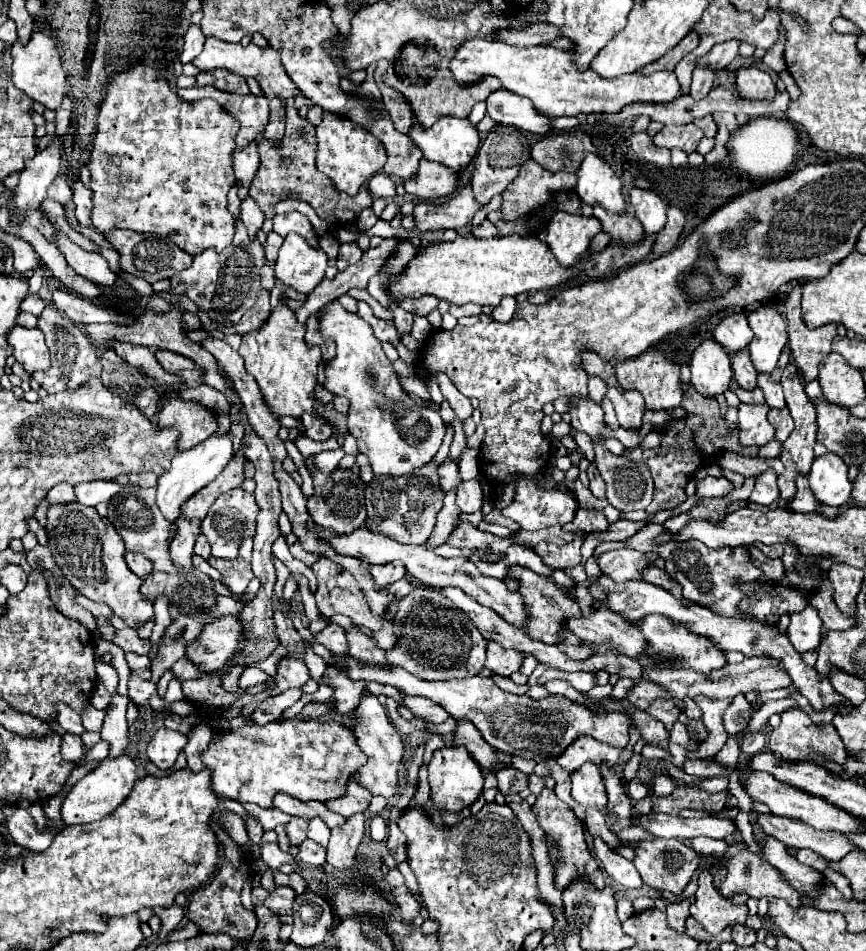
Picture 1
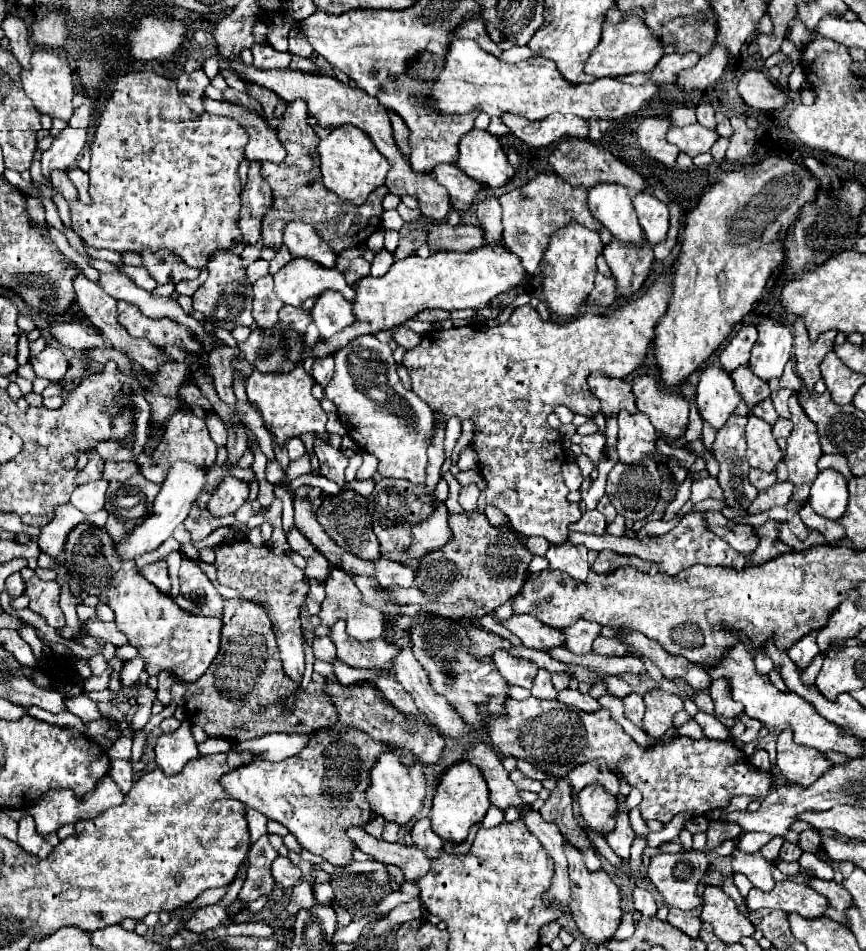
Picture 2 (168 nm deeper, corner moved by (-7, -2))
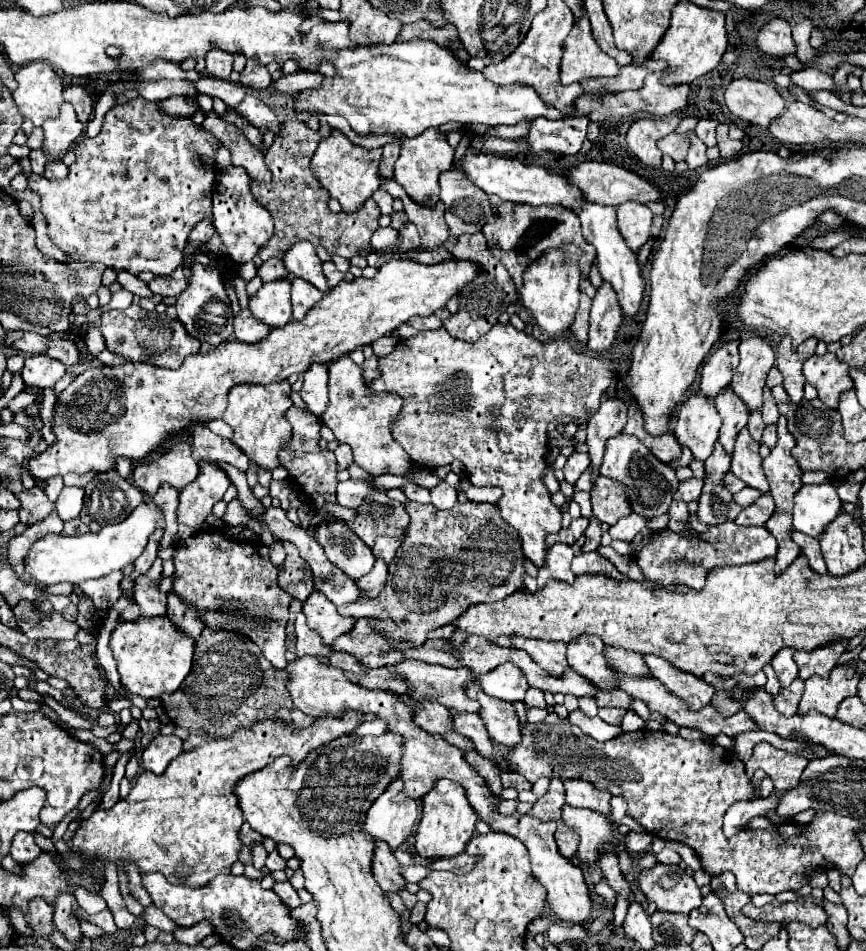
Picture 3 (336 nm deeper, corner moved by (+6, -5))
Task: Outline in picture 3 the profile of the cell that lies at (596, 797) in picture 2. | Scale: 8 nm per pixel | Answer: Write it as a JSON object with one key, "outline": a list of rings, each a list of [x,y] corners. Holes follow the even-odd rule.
{"outline":[[[565,805],[563,819],[567,825],[571,825],[579,831],[579,847],[575,853],[575,857],[579,861],[595,863],[605,849],[615,849],[619,845],[615,827],[601,813]]]}

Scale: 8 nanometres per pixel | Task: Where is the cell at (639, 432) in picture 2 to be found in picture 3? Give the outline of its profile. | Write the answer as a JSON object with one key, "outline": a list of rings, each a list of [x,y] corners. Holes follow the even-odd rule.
{"outline":[[[617,435],[611,441],[607,441],[607,449],[605,449],[605,459],[601,465],[601,475],[611,477],[619,483],[623,483],[627,489],[627,497],[629,497],[629,505],[633,509],[633,513],[643,515],[643,517],[657,517],[667,513],[671,501],[673,501],[673,493],[677,491],[677,477],[675,471],[669,469],[669,465],[663,465],[661,461],[657,461],[657,457],[653,457],[649,453],[649,449],[645,449],[645,445],[641,445],[641,441],[637,441],[637,437],[629,437],[629,435]]]}

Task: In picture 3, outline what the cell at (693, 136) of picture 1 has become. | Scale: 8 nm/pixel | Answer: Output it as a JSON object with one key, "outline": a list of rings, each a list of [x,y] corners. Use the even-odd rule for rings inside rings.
{"outline":[[[669,133],[667,137],[657,141],[663,155],[669,155],[673,161],[683,161],[689,151],[689,137],[679,133]]]}

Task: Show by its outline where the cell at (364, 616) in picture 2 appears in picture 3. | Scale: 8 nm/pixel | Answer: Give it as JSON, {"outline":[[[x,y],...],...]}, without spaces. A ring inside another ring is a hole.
{"outline":[[[311,593],[303,603],[303,613],[311,631],[321,635],[323,645],[331,645],[339,635],[353,629],[353,617],[341,617],[335,605],[323,593]]]}

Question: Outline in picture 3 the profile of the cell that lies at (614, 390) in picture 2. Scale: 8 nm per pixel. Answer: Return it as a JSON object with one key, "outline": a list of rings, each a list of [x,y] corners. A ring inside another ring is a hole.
{"outline":[[[605,399],[595,415],[587,421],[587,445],[591,457],[591,483],[595,485],[599,477],[599,467],[603,461],[603,451],[607,439],[621,433],[627,421],[627,403],[619,399]]]}

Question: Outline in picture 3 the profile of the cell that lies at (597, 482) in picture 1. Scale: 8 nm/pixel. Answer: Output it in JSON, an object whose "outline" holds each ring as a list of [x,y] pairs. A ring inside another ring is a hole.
{"outline":[[[593,517],[587,531],[585,531],[585,543],[581,545],[581,551],[583,553],[595,551],[599,545],[601,545],[601,523]]]}

